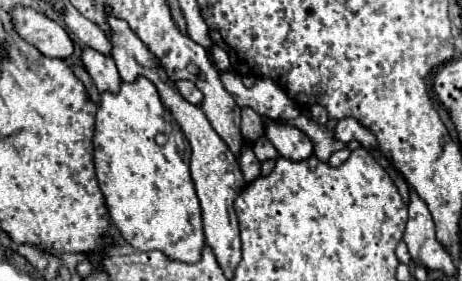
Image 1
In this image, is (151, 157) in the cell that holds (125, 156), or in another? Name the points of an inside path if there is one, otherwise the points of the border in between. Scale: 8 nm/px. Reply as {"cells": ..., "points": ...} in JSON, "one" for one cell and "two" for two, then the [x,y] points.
{"cells":"one","points":[[130,159]]}

